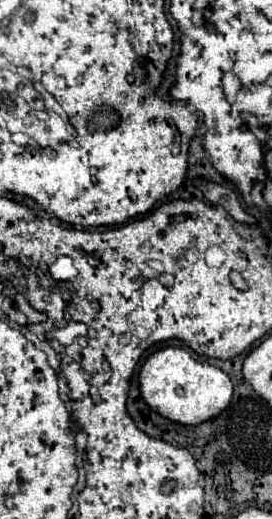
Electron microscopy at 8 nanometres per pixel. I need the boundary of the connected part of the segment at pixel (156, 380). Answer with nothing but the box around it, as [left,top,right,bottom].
[140,346,234,426]

